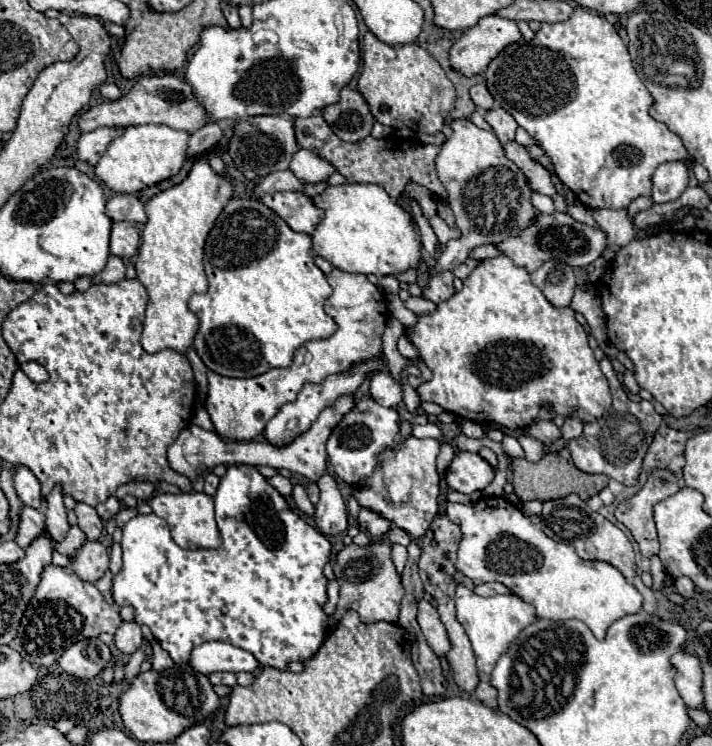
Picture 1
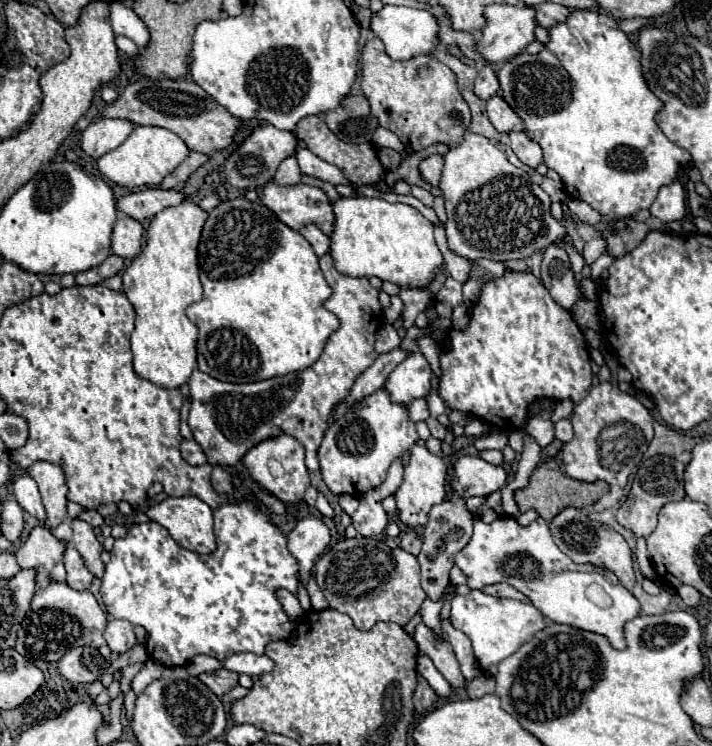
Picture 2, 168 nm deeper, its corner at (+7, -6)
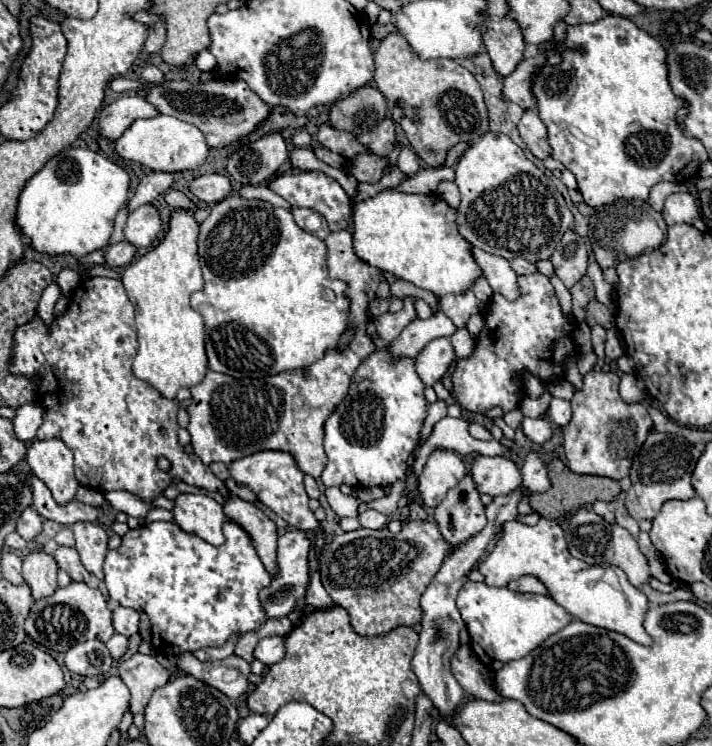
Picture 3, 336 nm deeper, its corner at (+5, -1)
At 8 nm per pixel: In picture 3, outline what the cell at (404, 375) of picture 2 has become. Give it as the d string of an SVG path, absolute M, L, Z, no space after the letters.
M437 338L429 342L421 354L415 358L415 368L425 386L433 386L449 370L455 360L455 348L447 338Z

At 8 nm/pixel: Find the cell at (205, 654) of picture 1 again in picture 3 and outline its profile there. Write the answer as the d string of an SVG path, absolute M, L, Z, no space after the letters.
M269 636L263 638L257 648L255 648L255 658L261 660L263 664L271 666L275 662L279 662L285 656L285 644L283 644L285 636Z

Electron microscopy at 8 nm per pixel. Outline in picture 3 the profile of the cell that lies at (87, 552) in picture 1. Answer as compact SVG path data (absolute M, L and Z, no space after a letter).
M57 548L57 550L53 552L53 558L55 558L57 566L59 566L61 570L65 570L75 582L85 582L85 584L89 584L89 582L93 580L93 576L91 576L91 574L85 570L85 566L81 564L79 554L77 554L75 548Z

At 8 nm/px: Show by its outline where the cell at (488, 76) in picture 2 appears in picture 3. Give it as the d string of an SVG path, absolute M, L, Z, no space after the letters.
M509 14L503 18L489 16L487 32L483 38L497 74L509 76L515 70L517 62L523 58L523 50L527 44L517 20Z

